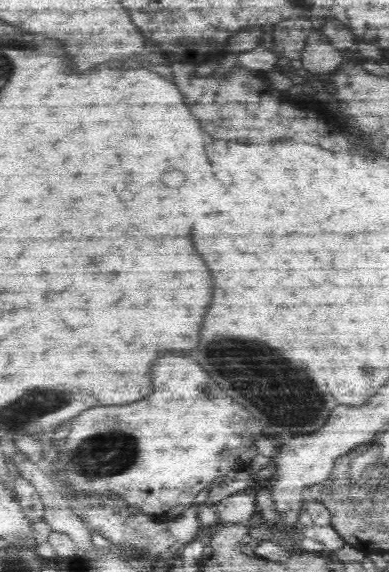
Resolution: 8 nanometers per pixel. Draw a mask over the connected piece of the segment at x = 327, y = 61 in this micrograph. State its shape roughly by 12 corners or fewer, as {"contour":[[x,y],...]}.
{"contour":[[311,41],[299,58],[309,73],[333,73],[341,52],[327,41]]}

